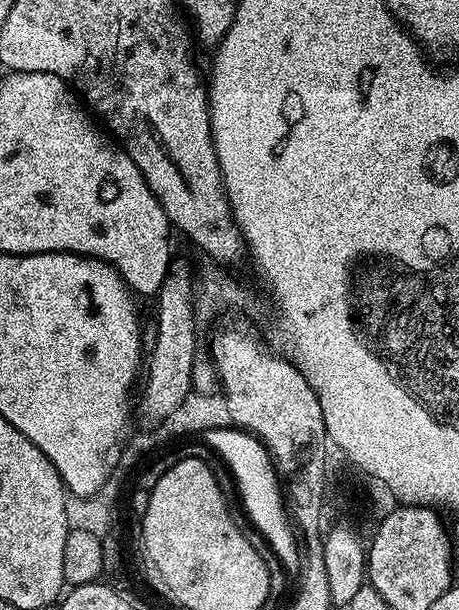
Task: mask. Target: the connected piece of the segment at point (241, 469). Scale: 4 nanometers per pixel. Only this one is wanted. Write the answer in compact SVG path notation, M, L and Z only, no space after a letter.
M231 425L208 429L202 432L201 439L223 460L230 474L233 473L245 514L278 557L287 575L298 576L303 566L303 555L298 536L296 539L294 526L285 510L283 489L269 451L256 436Z

